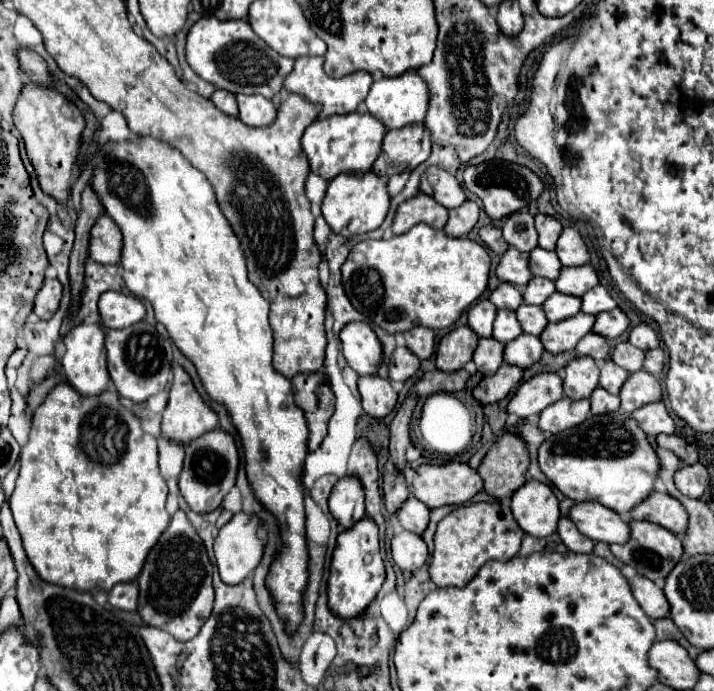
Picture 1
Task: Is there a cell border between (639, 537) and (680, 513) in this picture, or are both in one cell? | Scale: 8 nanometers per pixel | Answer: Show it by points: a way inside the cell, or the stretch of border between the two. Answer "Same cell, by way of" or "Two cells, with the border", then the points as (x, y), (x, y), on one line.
Two cells, with the border (628, 518), (649, 520), (680, 536)

